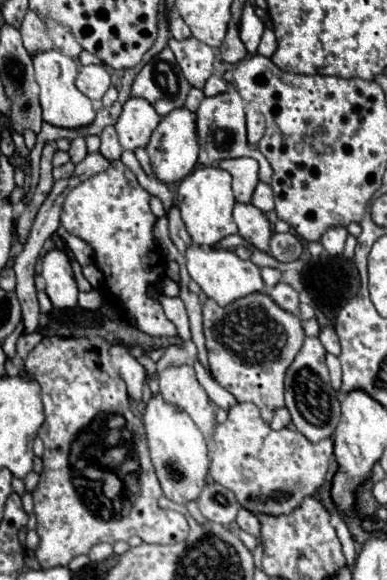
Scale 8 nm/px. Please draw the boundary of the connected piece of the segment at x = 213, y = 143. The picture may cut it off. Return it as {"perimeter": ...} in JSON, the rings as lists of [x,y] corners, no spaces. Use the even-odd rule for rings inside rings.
{"perimeter":[[[229,89],[221,95],[215,97],[205,97],[197,109],[197,135],[199,135],[199,163],[211,165],[215,161],[227,159],[227,157],[253,157],[259,163],[259,179],[263,183],[271,181],[271,165],[263,157],[263,153],[257,147],[251,147],[247,143],[247,133],[245,133],[245,103],[239,97],[237,91]]]}

